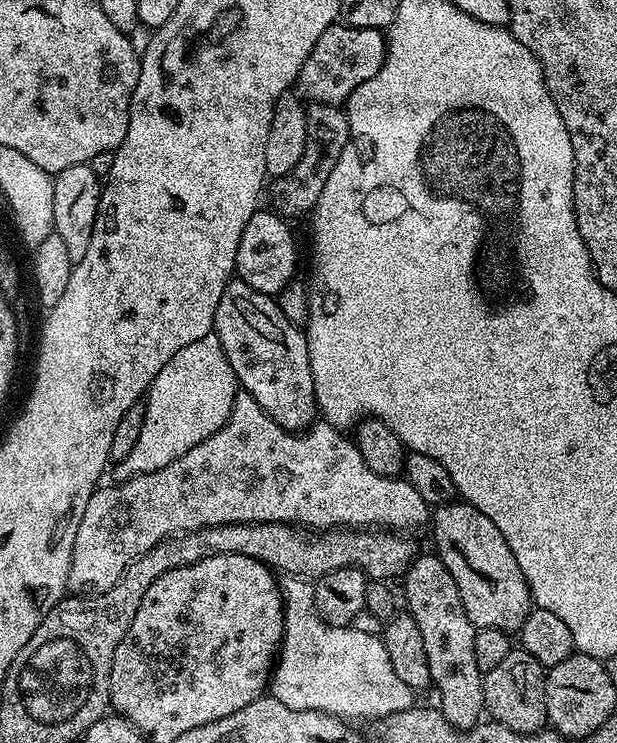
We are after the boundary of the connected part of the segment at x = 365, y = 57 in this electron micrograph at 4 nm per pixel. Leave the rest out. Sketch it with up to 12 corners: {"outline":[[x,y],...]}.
{"outline":[[332,24],[300,71],[318,104],[343,105],[378,74],[381,29]]}

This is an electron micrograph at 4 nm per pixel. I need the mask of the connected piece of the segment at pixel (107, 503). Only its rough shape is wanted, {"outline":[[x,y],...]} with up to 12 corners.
{"outline":[[248,392],[182,458],[97,487],[68,592],[177,532],[278,522],[408,534],[430,505],[327,422]]}

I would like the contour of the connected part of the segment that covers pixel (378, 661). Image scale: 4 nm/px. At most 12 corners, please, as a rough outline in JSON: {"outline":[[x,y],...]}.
{"outline":[[279,577],[270,694],[380,722],[413,707],[377,633],[333,626],[311,579]]}

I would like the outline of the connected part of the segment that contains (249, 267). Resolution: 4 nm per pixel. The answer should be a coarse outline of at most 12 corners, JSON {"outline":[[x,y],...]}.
{"outline":[[257,210],[238,242],[235,275],[275,297],[297,279],[296,236]]}

